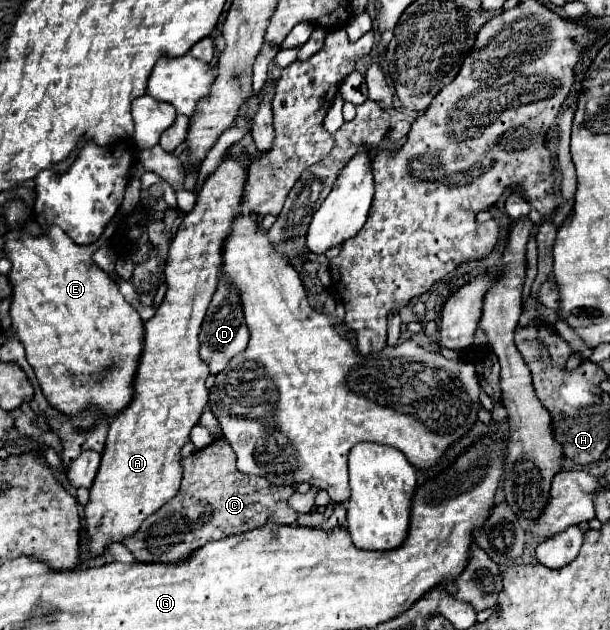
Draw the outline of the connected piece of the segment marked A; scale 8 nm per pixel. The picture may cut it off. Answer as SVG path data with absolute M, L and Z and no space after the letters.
M224 156L218 170L202 186L194 210L188 212L176 238L170 244L168 262L164 268L168 292L164 296L164 302L158 306L156 316L144 324L146 338L144 338L144 352L142 352L136 382L134 382L136 394L130 406L110 422L100 470L90 488L90 502L84 506L86 536L90 540L90 552L96 556L104 554L104 550L112 542L122 542L128 536L134 536L138 532L138 526L150 514L162 508L168 498L174 498L174 494L178 494L180 490L180 480L182 480L180 450L190 440L190 430L194 428L194 424L198 424L198 418L202 416L204 406L208 404L206 378L210 372L198 354L200 350L198 332L206 316L206 310L210 306L210 300L214 296L214 290L218 286L220 266L222 266L222 246L230 232L232 220L238 214L244 182L246 182L246 164L236 162L230 156Z

